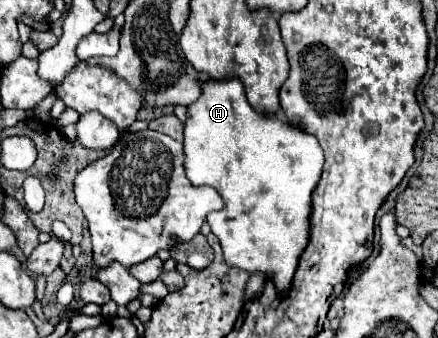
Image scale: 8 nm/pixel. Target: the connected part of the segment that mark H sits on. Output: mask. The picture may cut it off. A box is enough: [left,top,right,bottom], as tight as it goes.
[185,80,323,296]

